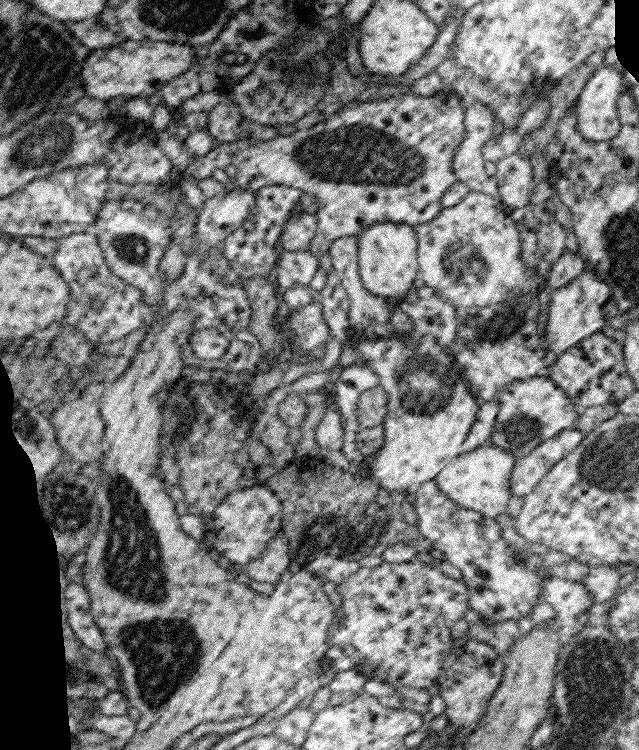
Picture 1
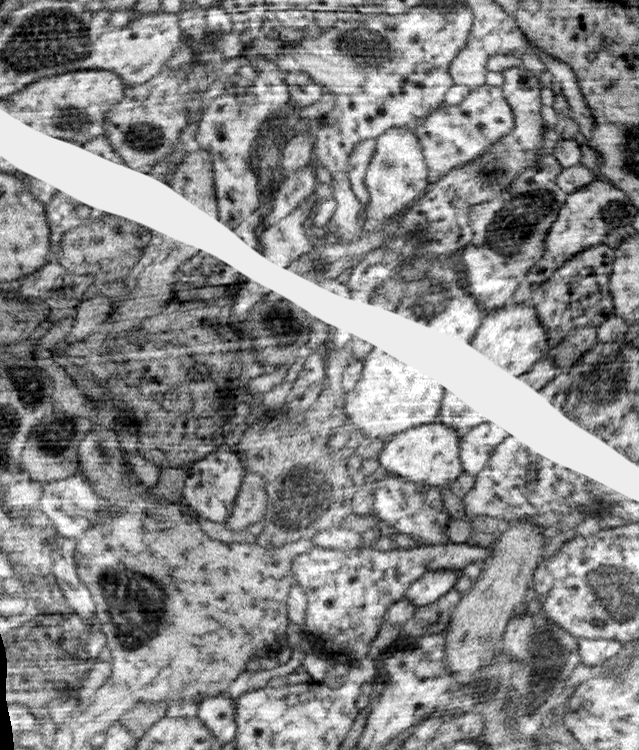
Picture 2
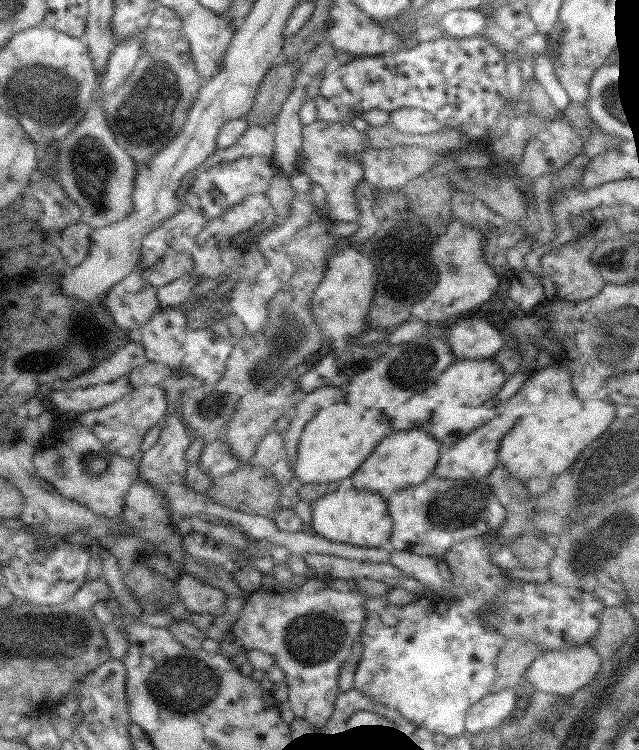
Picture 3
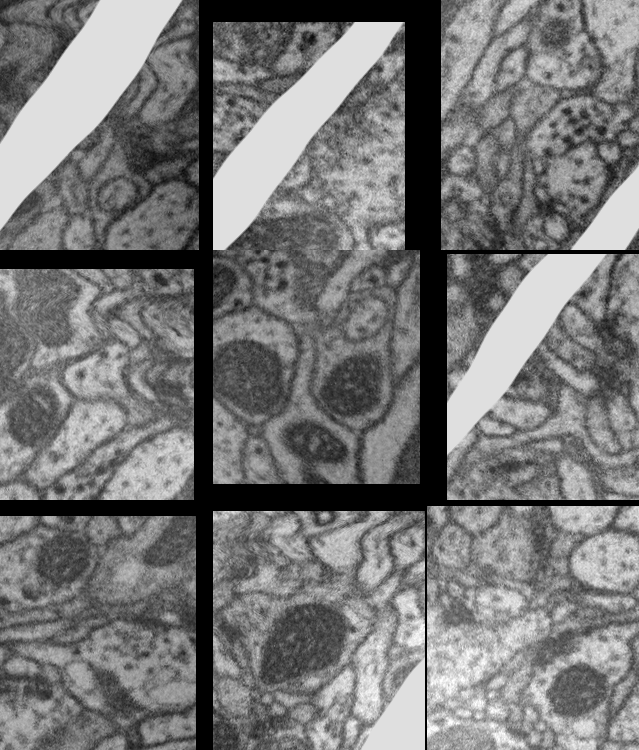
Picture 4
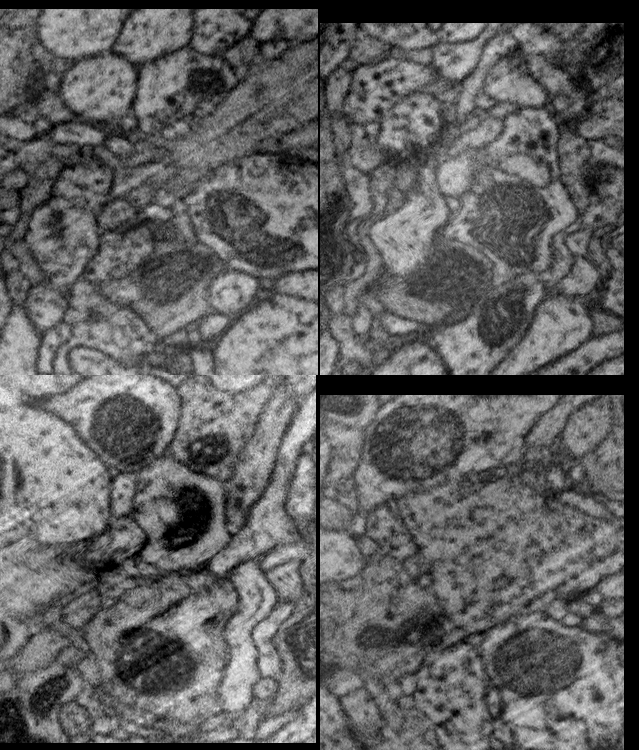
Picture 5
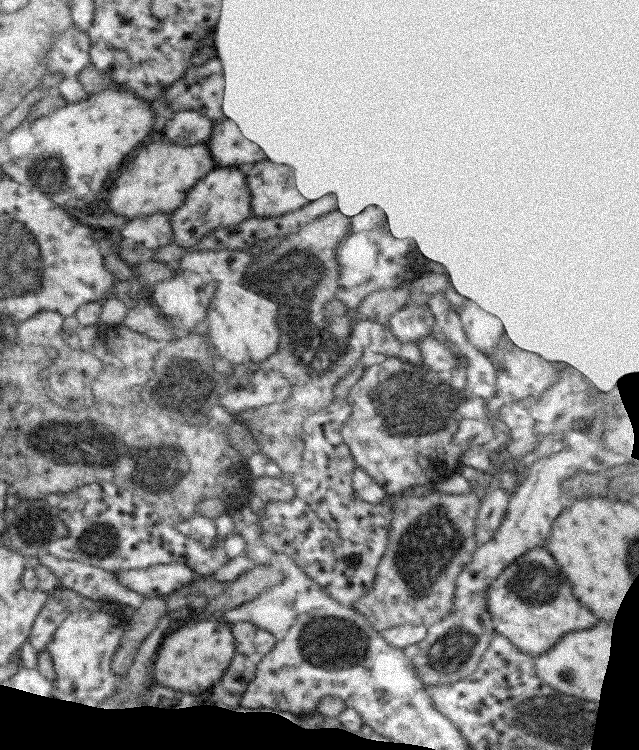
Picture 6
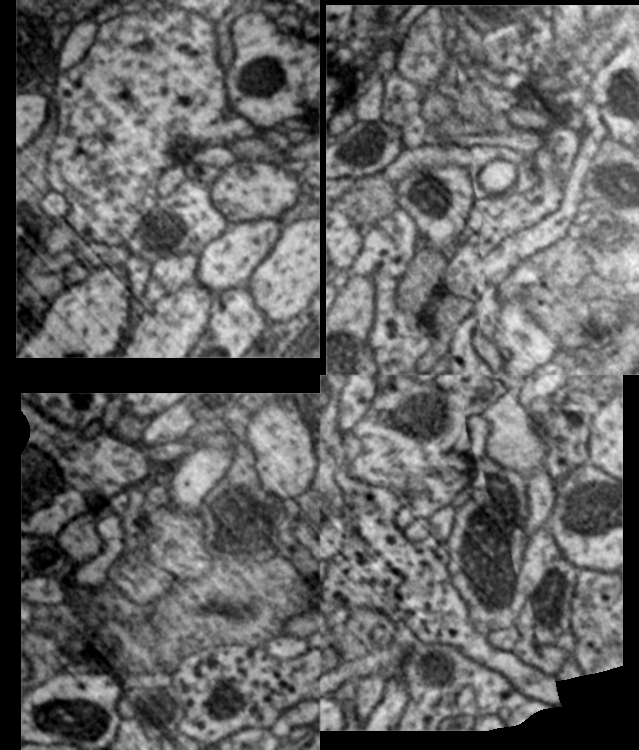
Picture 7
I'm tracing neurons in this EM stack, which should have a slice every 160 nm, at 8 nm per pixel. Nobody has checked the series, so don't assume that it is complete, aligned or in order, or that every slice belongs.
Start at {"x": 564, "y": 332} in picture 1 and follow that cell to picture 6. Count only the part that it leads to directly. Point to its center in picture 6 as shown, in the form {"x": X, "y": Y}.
{"x": 155, "y": 177}

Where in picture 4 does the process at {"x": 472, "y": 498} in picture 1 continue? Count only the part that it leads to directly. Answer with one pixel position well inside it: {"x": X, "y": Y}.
{"x": 612, "y": 562}

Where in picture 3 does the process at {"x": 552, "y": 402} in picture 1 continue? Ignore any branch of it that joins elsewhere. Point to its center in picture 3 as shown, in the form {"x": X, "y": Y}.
{"x": 405, "y": 459}

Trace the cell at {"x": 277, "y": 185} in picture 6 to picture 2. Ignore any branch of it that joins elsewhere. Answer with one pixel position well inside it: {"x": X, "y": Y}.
{"x": 404, "y": 380}

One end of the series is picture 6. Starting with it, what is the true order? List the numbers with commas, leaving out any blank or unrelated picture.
6, 7, 3, 4, 5, 2, 1

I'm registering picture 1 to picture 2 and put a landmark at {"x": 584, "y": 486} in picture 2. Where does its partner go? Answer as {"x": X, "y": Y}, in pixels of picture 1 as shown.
{"x": 630, "y": 522}

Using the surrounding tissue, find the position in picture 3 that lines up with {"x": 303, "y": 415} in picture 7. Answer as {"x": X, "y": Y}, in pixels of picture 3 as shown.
{"x": 322, "y": 335}

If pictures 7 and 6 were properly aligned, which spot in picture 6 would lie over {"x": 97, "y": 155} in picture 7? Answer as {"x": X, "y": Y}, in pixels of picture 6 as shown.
{"x": 145, "y": 5}

